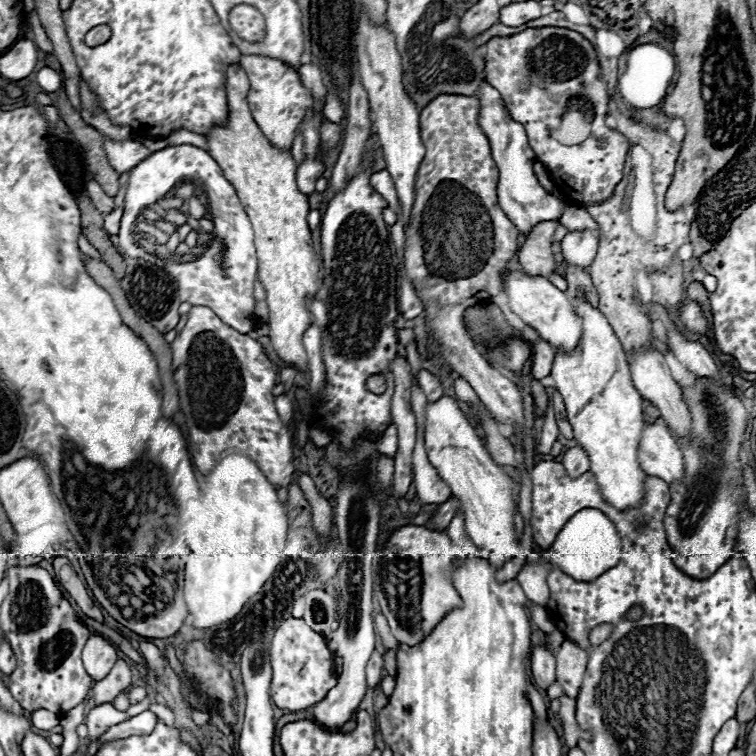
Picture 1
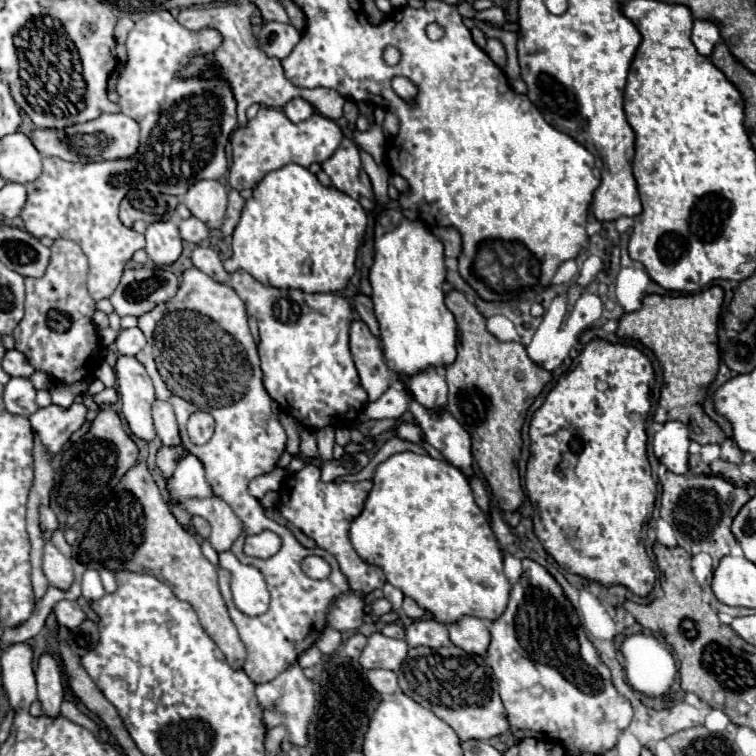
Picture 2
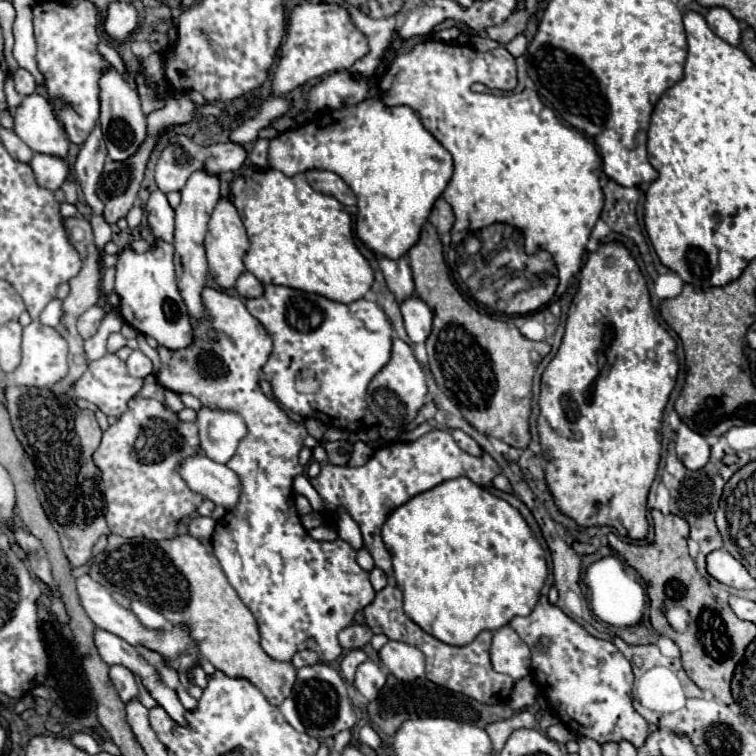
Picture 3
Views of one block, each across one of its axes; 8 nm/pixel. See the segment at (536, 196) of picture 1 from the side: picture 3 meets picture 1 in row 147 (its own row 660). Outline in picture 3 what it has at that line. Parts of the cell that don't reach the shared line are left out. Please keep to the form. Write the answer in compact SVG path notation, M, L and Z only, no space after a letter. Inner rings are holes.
M510 626L494 630L490 660L496 672L508 674L514 680L522 680L530 674L530 650Z

